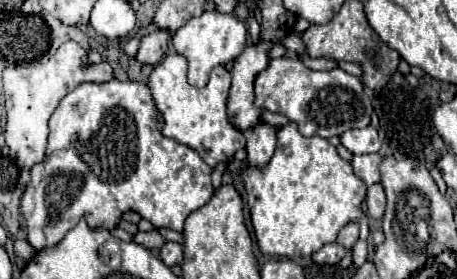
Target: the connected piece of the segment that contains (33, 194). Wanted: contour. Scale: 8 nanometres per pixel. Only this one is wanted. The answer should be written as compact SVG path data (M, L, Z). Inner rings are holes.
M111 80L111 82L105 82L105 84L81 84L81 86L77 86L75 90L71 90L71 92L59 102L57 110L53 112L53 116L51 116L51 120L49 120L49 130L51 130L51 132L49 132L47 156L45 156L43 162L39 162L39 164L35 164L35 166L31 168L31 182L29 182L29 186L27 186L27 190L25 190L23 198L21 198L21 210L23 210L23 218L25 218L25 222L27 222L27 242L31 244L31 248L33 248L35 252L41 252L41 250L45 250L45 248L49 248L49 246L55 246L73 226L77 226L77 222L79 222L81 218L85 218L87 224L89 224L93 230L95 230L95 228L113 230L113 228L121 222L121 216L123 216L125 212L129 212L129 210L141 214L141 218L149 220L155 228L161 228L161 226L163 226L163 228L171 228L171 230L175 230L175 232L183 232L185 218L187 218L193 210L205 206L205 204L211 200L211 196L213 196L213 186L211 186L211 174L213 174L213 170L211 170L209 166L205 166L205 162L201 160L201 156L199 156L195 150L191 150L189 146L179 144L179 142L173 140L173 138L165 138L165 136L161 134L159 112L157 112L155 104L153 104L149 86L147 86L145 82L119 82L119 80Z

